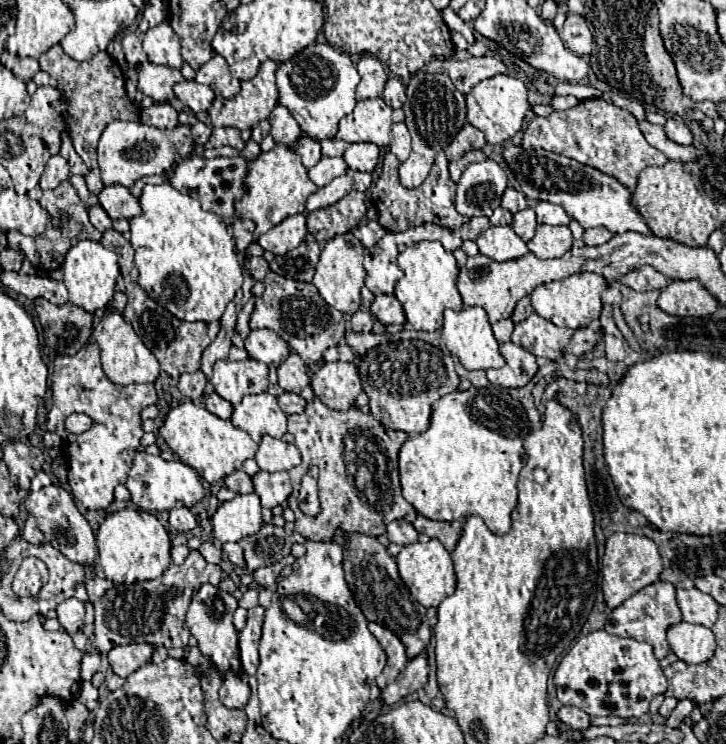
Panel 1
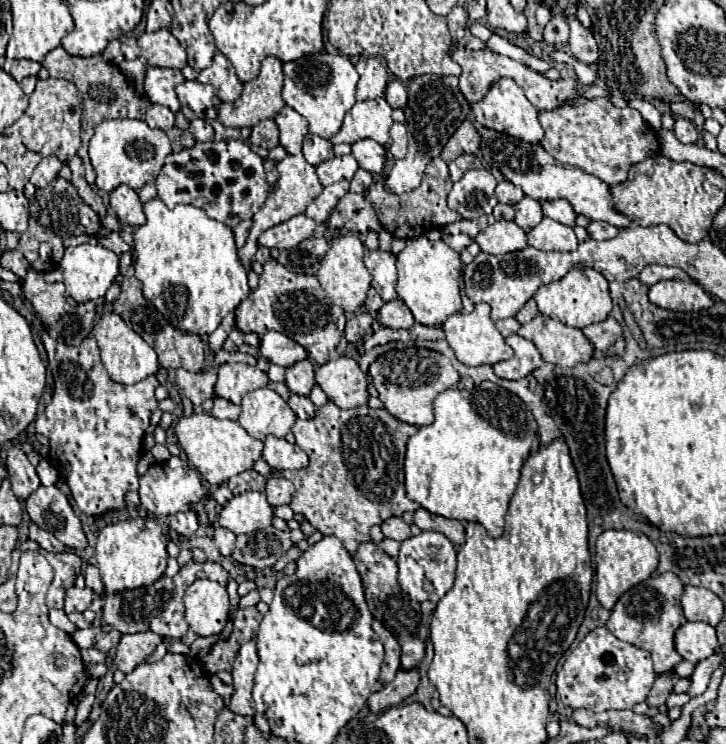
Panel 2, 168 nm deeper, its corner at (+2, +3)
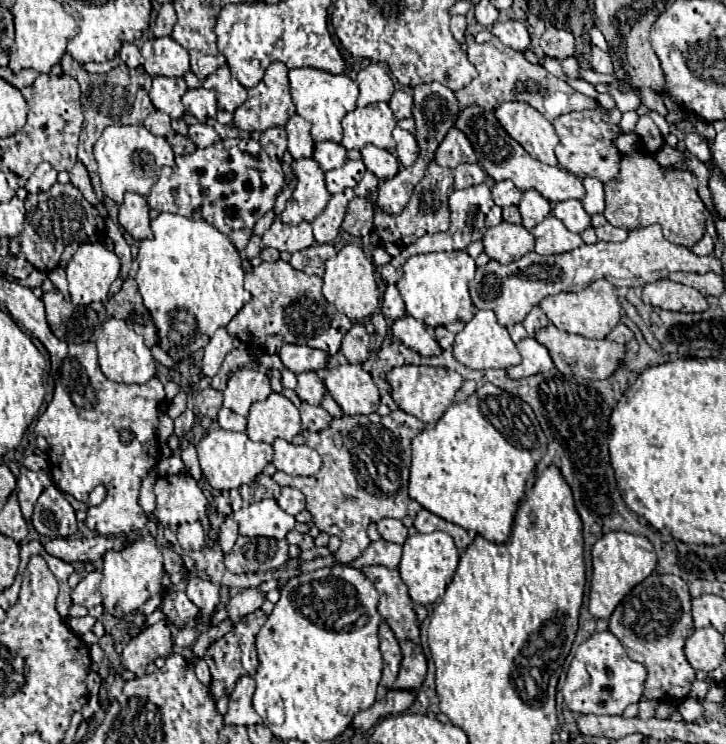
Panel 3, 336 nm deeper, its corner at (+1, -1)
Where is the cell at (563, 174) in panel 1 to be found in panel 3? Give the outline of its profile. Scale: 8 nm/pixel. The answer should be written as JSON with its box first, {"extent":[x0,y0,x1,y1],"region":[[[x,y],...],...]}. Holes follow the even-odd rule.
{"extent":[456,105,586,203],"region":[[[478,105],[474,107],[464,107],[458,115],[456,127],[470,139],[476,155],[478,155],[478,165],[494,179],[494,181],[504,181],[510,179],[520,191],[536,189],[544,199],[558,203],[558,201],[568,201],[568,199],[578,199],[582,201],[586,195],[584,183],[580,177],[572,175],[570,171],[556,167],[556,165],[546,165],[534,157],[530,157],[524,147],[514,141],[498,123],[498,119],[492,115],[492,111],[486,111]]]}

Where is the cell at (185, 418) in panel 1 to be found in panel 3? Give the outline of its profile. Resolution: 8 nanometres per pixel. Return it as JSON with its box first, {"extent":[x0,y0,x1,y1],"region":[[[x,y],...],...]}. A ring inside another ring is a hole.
{"extent":[196,429,272,489],"region":[[[210,429],[196,445],[198,461],[204,477],[214,489],[234,489],[256,479],[262,469],[272,461],[272,445],[254,443],[246,433],[234,433],[226,429]]]}

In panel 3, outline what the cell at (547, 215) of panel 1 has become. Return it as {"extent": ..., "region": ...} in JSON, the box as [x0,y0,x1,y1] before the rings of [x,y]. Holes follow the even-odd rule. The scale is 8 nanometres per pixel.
{"extent":[552,199,590,233],"region":[[[576,199],[556,203],[552,215],[560,219],[566,225],[566,229],[572,233],[582,233],[586,227],[590,227],[590,215],[584,211],[582,203]]]}

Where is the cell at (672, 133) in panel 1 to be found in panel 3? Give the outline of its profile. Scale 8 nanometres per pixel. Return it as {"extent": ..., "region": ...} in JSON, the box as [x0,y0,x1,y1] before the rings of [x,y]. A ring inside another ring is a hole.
{"extent":[684,133,710,163],"region":[[[686,133],[684,143],[686,143],[686,149],[688,149],[692,155],[696,155],[700,161],[708,163],[708,159],[710,159],[710,149],[708,149],[708,143],[706,143],[698,133]]]}

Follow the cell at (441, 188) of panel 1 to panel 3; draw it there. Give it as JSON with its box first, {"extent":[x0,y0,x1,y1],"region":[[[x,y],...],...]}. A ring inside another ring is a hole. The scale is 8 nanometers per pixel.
{"extent":[370,161,454,247],"region":[[[432,161],[426,169],[424,179],[414,189],[414,193],[412,193],[412,197],[410,197],[410,201],[402,213],[398,213],[398,215],[386,213],[384,209],[380,209],[374,203],[374,233],[372,233],[372,245],[370,247],[378,245],[378,241],[390,241],[390,243],[402,247],[402,245],[414,243],[422,235],[434,235],[440,231],[448,231],[448,227],[450,227],[448,197],[452,191],[454,191],[454,171],[444,169]]]}

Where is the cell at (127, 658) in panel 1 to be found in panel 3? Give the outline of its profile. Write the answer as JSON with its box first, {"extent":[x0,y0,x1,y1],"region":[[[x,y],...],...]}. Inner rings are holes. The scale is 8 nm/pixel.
{"extent":[120,621,172,677],"region":[[[158,621],[156,625],[144,629],[136,639],[130,639],[120,659],[124,669],[132,671],[136,677],[144,677],[146,665],[156,657],[166,657],[168,653],[172,653],[170,627],[166,621]]]}

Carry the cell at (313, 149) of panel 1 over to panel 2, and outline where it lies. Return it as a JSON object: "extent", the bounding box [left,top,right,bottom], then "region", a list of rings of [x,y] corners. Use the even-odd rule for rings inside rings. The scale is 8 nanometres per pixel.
{"extent":[303,135,333,165],"region":[[[307,135],[303,141],[303,155],[311,165],[319,165],[323,161],[333,159],[333,145],[317,135]]]}

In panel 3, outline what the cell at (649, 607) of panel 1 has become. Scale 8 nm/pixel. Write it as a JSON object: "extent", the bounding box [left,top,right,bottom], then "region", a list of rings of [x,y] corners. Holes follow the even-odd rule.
{"extent":[610,573,694,699],"region":[[[652,573],[638,583],[614,609],[610,617],[610,631],[620,639],[628,657],[640,661],[648,669],[646,689],[642,699],[686,699],[694,677],[694,669],[684,657],[684,643],[694,631],[690,615],[688,583],[676,575]]]}

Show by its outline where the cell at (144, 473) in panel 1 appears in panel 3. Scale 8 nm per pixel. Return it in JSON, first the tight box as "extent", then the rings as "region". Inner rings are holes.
{"extent":[154,473,208,527],"region":[[[188,473],[158,477],[154,483],[154,493],[154,517],[164,527],[178,527],[184,521],[192,523],[206,515],[208,501],[198,483]]]}

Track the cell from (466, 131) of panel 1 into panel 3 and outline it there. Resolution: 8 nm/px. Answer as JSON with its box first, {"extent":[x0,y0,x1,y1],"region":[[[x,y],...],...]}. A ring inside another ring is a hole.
{"extent":[434,129,476,167],"region":[[[450,129],[446,139],[440,143],[434,161],[440,167],[458,167],[460,163],[476,163],[476,153],[468,141],[468,137],[460,129]]]}

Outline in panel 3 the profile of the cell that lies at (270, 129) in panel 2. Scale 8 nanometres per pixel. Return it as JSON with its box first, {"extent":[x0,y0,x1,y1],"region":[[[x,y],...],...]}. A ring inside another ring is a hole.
{"extent":[258,127,286,161],"region":[[[270,127],[270,129],[262,131],[258,143],[268,153],[270,159],[280,161],[282,155],[286,153],[286,131],[284,131],[284,127]]]}

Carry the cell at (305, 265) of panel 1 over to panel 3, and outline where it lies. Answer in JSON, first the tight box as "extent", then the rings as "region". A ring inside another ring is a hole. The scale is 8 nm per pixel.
{"extent":[290,243,336,277],"region":[[[314,243],[302,251],[292,253],[290,257],[290,265],[298,271],[304,271],[306,275],[318,275],[322,277],[324,271],[324,263],[336,255],[336,249],[332,245],[320,245]]]}

